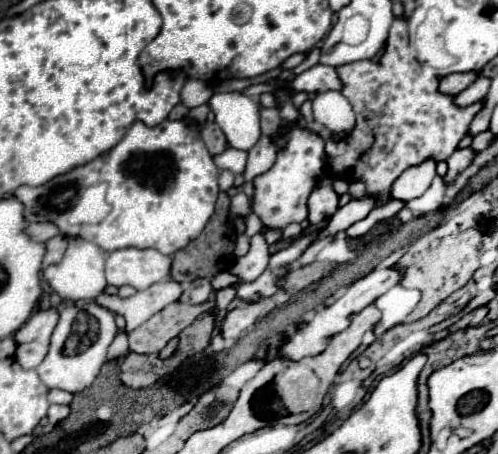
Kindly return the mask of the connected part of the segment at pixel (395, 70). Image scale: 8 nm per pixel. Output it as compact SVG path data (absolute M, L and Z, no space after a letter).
M406 16L394 18L390 32L388 32L388 40L384 44L384 54L378 60L360 60L360 62L352 62L352 64L344 64L336 68L340 82L342 82L340 92L350 100L354 108L356 126L340 140L330 140L330 138L326 140L324 170L332 178L346 178L348 182L364 182L368 196L376 198L376 206L384 206L392 200L390 196L392 184L406 168L418 166L430 158L434 162L448 160L452 152L458 148L460 140L468 134L470 122L482 108L482 104L460 108L454 104L454 96L442 94L438 90L438 84L440 84L438 76L426 74L420 68L416 55L410 50L410 46L416 46L414 38L416 38L418 22L408 22L408 20L410 18Z

